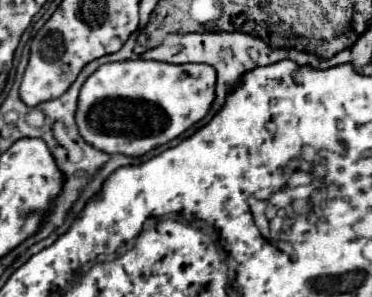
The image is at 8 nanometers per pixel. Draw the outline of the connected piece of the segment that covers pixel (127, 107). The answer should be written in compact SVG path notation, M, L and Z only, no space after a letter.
M149 60L109 62L99 66L81 86L75 122L81 138L93 148L107 154L143 156L151 148L171 142L173 138L181 136L187 128L191 128L195 122L199 122L209 112L213 98L215 98L215 68L209 64L173 66Z

